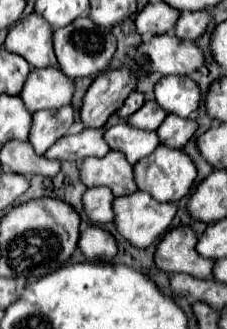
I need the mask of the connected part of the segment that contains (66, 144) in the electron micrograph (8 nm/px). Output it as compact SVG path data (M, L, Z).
M83 129L77 135L65 135L61 137L47 153L49 159L59 161L83 161L85 157L103 157L109 153L109 145L103 137L105 129Z

